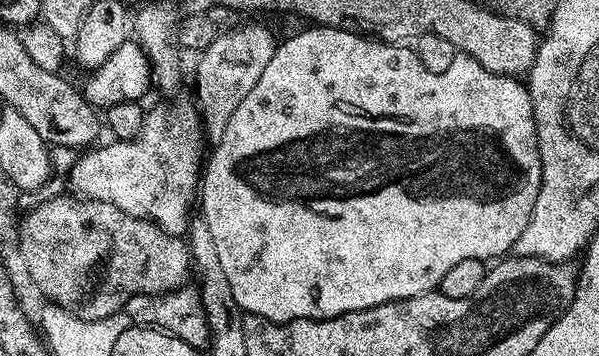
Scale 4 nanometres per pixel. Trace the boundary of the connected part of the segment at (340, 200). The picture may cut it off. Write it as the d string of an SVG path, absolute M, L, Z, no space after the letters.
M312 24L308 28L308 30L300 31L299 34L292 35L291 38L284 39L283 42L281 39L275 45L272 60L268 60L268 65L264 68L260 80L256 80L256 88L252 88L252 92L248 92L248 96L240 100L240 108L232 112L232 120L228 120L228 128L224 128L222 135L213 143L214 151L211 154L209 151L200 175L200 206L202 202L200 216L208 224L208 232L212 232L212 241L216 243L220 265L224 267L224 276L228 276L228 288L232 288L232 296L236 296L238 307L246 314L255 314L269 322L291 322L301 318L335 318L348 312L356 312L364 308L395 302L401 298L411 298L437 291L440 280L444 280L447 272L455 264L460 264L460 260L472 260L473 258L498 260L509 255L513 251L516 240L520 240L520 232L524 232L525 226L528 225L528 216L532 216L532 208L536 208L536 196L540 196L540 180L542 179L542 161L536 136L536 120L527 83L514 76L488 72L484 64L472 60L461 52L455 53L453 55L455 58L443 70L429 70L412 51L405 50L407 48L405 45L383 42L372 36L355 34L353 30L341 30L335 26Z

